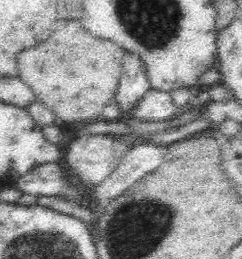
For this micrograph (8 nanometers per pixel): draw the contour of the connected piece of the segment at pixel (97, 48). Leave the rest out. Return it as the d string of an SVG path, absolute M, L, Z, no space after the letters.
M62 21L60 27L44 43L38 43L38 47L30 47L18 55L18 75L34 91L35 101L52 110L57 120L66 123L73 121L88 123L98 119L110 99L115 97L118 79L122 75L122 55L124 55L122 47L92 37L82 27L80 21Z

